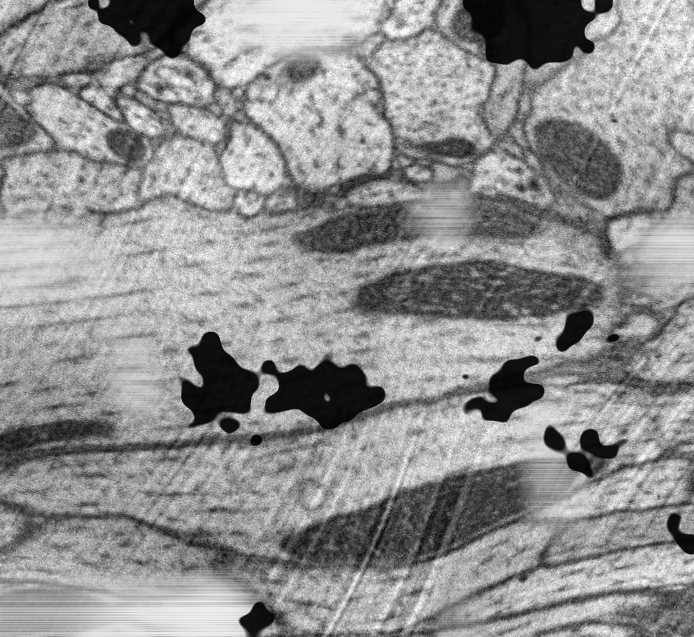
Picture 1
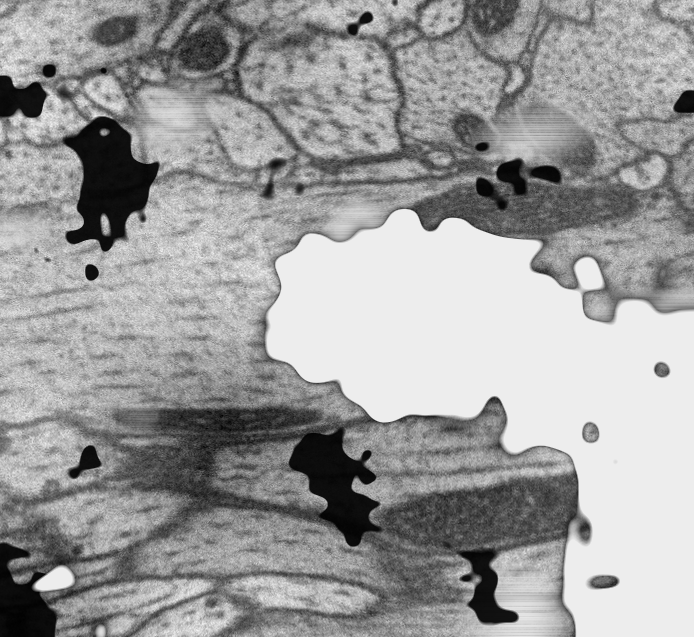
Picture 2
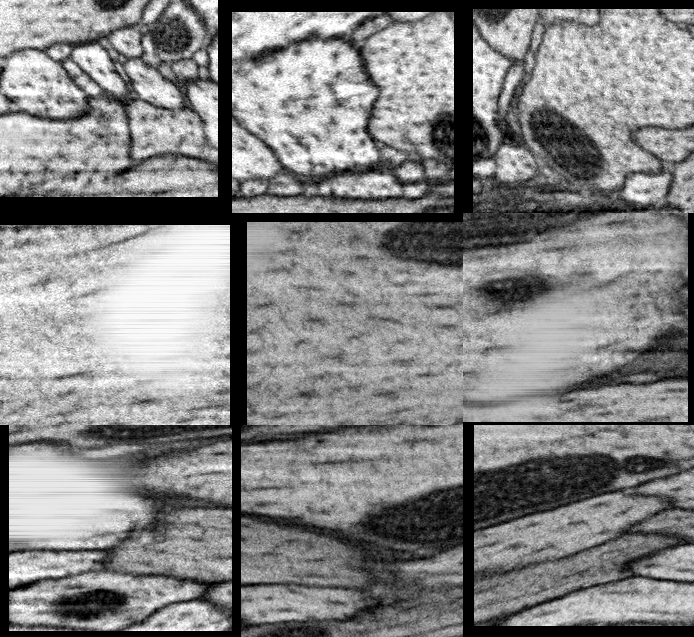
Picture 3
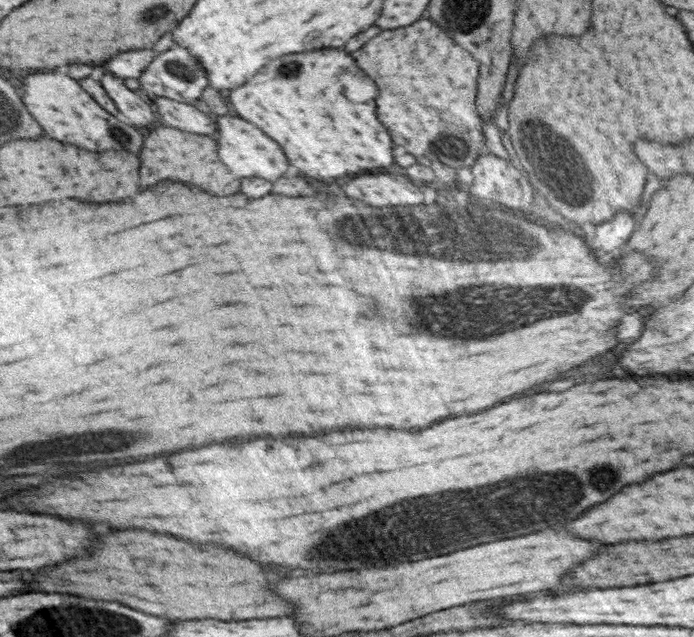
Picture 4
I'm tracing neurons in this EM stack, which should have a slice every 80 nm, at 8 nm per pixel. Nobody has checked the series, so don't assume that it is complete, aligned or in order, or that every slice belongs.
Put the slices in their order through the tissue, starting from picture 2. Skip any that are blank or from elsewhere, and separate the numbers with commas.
2, 3, 4, 1

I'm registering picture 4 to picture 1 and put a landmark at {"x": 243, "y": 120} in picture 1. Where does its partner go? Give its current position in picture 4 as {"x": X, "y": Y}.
{"x": 233, "y": 121}

